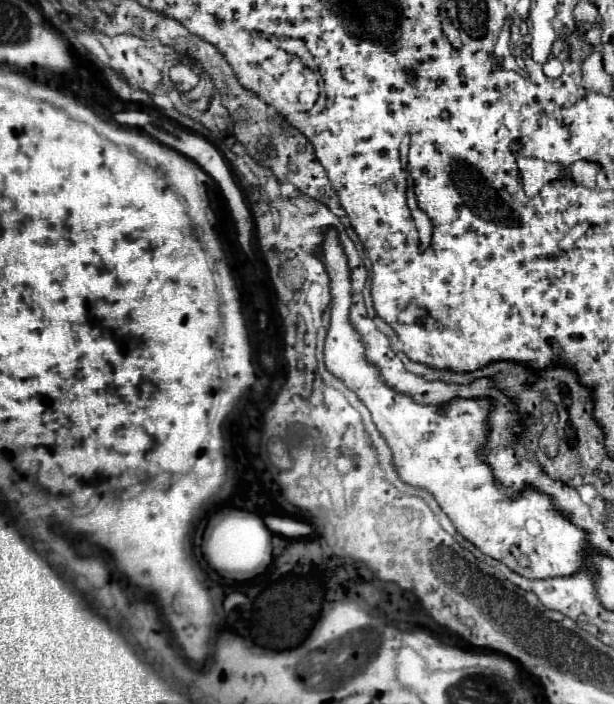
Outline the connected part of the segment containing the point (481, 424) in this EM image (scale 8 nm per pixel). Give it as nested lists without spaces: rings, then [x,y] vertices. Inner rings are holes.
[[[329,230],[325,246],[323,246],[323,256],[325,256],[325,266],[331,276],[331,326],[327,332],[325,340],[325,366],[331,370],[335,376],[339,376],[359,398],[361,402],[371,410],[373,422],[379,428],[379,432],[385,436],[393,450],[393,460],[397,466],[397,472],[405,484],[425,488],[435,496],[443,512],[451,518],[453,526],[461,536],[465,536],[469,542],[473,542],[485,556],[491,556],[517,574],[525,578],[555,578],[555,576],[569,576],[579,568],[581,564],[581,550],[585,542],[585,532],[581,532],[577,526],[573,526],[565,516],[555,512],[551,506],[549,496],[535,492],[535,490],[525,490],[519,494],[515,500],[507,500],[505,490],[493,480],[491,470],[487,464],[479,460],[479,448],[485,444],[489,428],[485,424],[487,414],[491,410],[491,402],[485,400],[453,400],[443,412],[437,412],[431,406],[417,406],[407,400],[407,396],[401,396],[387,388],[383,380],[379,378],[379,370],[369,364],[363,356],[365,348],[361,344],[361,338],[357,330],[349,324],[349,308],[351,308],[351,284],[349,284],[349,266],[347,258],[343,254],[343,248],[337,240],[337,234]],[[511,548],[519,548],[527,558],[529,558],[529,568],[521,568],[517,560],[511,554]]]

